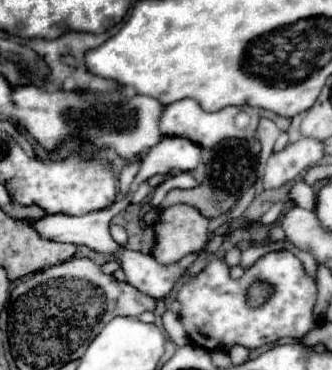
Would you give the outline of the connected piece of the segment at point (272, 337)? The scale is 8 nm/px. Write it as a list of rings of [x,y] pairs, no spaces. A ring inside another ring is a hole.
[[[288,250],[268,252],[262,260],[256,260],[238,280],[232,280],[228,276],[228,266],[222,264],[222,260],[212,260],[200,274],[180,286],[176,296],[176,300],[180,302],[180,318],[194,344],[206,350],[228,350],[232,344],[242,344],[250,350],[256,350],[280,338],[298,340],[302,338],[302,334],[316,326],[316,320],[312,316],[316,302],[316,284],[306,276],[302,262]],[[252,280],[268,282],[274,286],[274,296],[264,304],[264,310],[252,310],[246,306],[246,288]],[[190,294],[200,294],[198,300],[202,310],[198,310]]]

